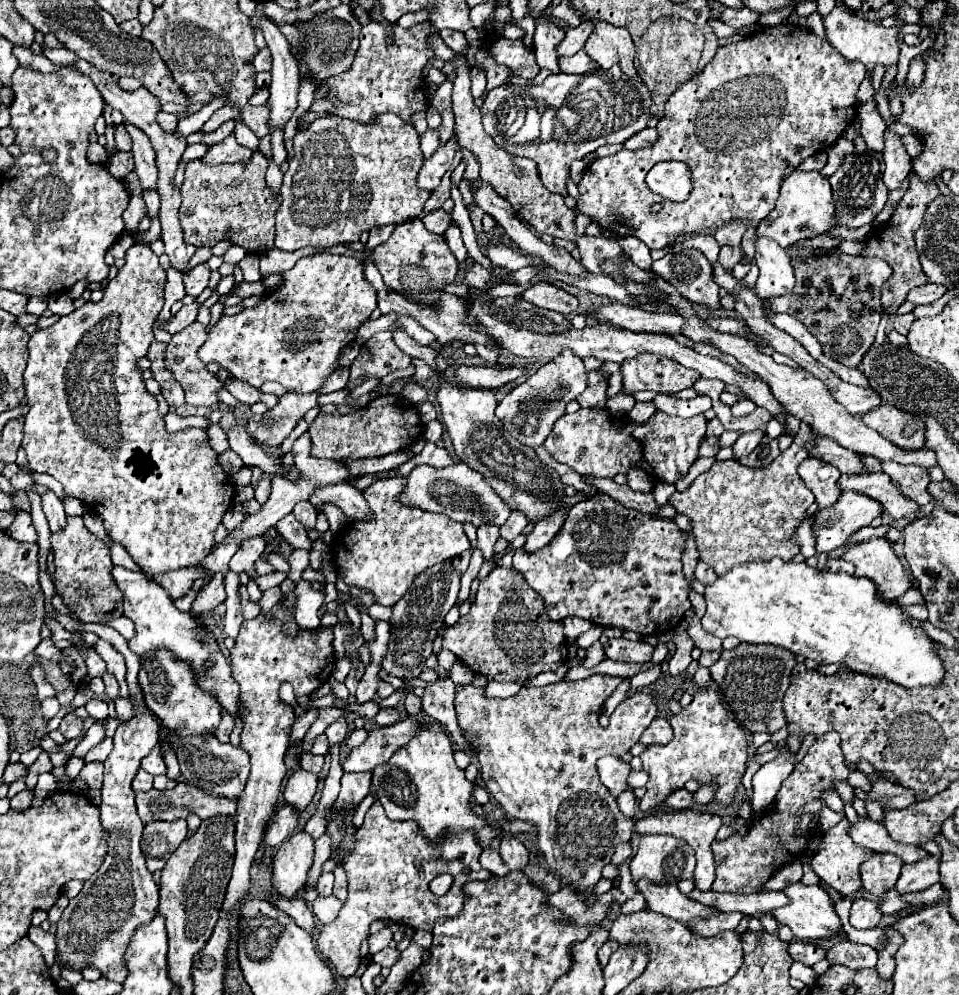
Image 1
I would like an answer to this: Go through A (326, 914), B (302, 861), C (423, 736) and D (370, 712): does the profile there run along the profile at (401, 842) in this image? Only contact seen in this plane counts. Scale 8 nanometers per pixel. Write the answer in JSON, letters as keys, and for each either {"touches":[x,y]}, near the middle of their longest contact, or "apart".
{"A":{"touches":[335,917]},"B":"apart","C":{"touches":[422,830]},"D":"apart"}

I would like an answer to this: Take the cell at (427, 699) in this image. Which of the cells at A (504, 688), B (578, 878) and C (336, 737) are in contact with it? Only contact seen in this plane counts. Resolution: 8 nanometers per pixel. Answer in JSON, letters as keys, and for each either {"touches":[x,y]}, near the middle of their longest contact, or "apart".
{"A":"apart","B":{"touches":[457,721]},"C":"apart"}

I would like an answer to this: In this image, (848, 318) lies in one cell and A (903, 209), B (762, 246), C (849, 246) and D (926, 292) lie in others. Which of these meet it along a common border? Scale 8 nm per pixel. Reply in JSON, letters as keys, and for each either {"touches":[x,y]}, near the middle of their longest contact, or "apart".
{"A":{"touches":[886,280]},"B":{"touches":[793,274]},"C":{"touches":[847,253]},"D":"apart"}

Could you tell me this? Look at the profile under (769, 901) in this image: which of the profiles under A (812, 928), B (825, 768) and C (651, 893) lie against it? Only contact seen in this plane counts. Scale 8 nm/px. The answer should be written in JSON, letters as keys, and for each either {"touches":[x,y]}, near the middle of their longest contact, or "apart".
{"A":{"touches":[785,903]},"B":{"touches":[733,893]},"C":{"touches":[702,903]}}

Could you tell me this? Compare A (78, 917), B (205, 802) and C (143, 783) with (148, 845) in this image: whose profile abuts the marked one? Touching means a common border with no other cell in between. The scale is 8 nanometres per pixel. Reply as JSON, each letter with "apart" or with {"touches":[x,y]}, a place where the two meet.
{"A":{"touches":[139,844]},"B":{"touches":[164,820]},"C":"apart"}

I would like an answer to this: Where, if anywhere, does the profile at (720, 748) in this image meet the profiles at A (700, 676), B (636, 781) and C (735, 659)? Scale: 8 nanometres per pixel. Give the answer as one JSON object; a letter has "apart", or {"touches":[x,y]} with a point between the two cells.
{"A":{"touches":[704,686]},"B":{"touches":[648,776]},"C":{"touches":[729,710]}}

